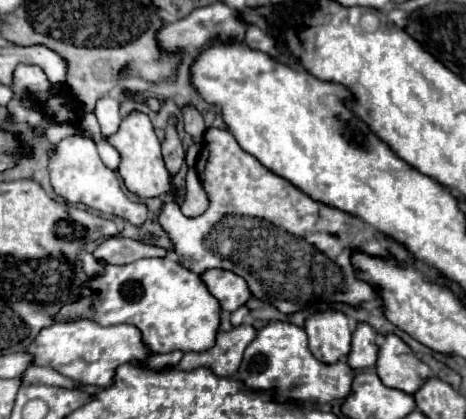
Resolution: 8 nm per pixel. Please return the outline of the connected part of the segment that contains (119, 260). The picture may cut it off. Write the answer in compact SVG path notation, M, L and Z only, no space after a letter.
M108 238L96 250L94 256L108 264L130 264L148 256L166 256L166 250L154 244L142 244L130 238Z

